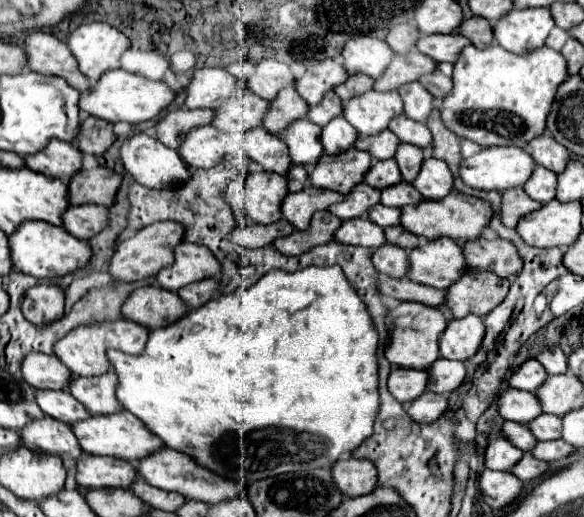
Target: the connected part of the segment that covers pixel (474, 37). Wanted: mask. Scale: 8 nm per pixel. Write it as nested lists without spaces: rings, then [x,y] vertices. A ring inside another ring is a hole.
[[[478,16],[466,20],[464,26],[460,26],[460,34],[464,34],[466,38],[470,38],[476,48],[486,48],[494,40],[492,24],[486,18],[478,18]]]

